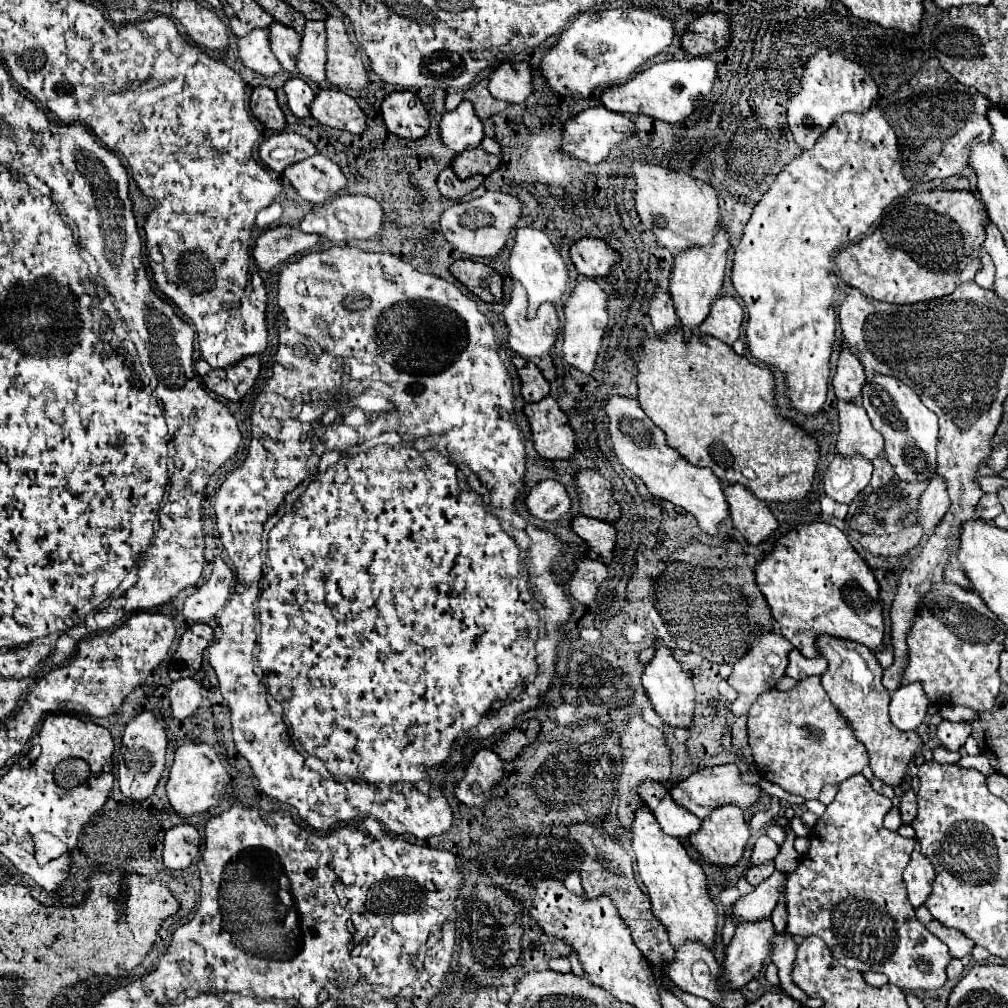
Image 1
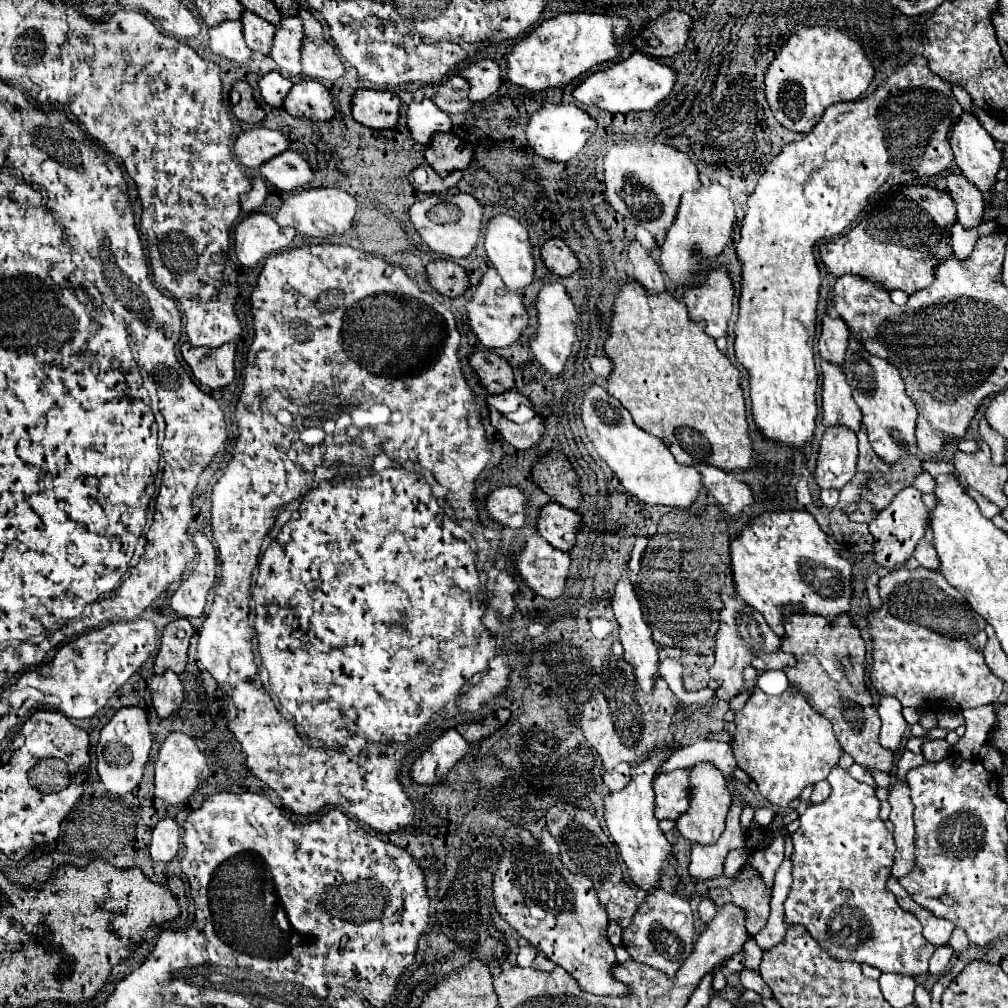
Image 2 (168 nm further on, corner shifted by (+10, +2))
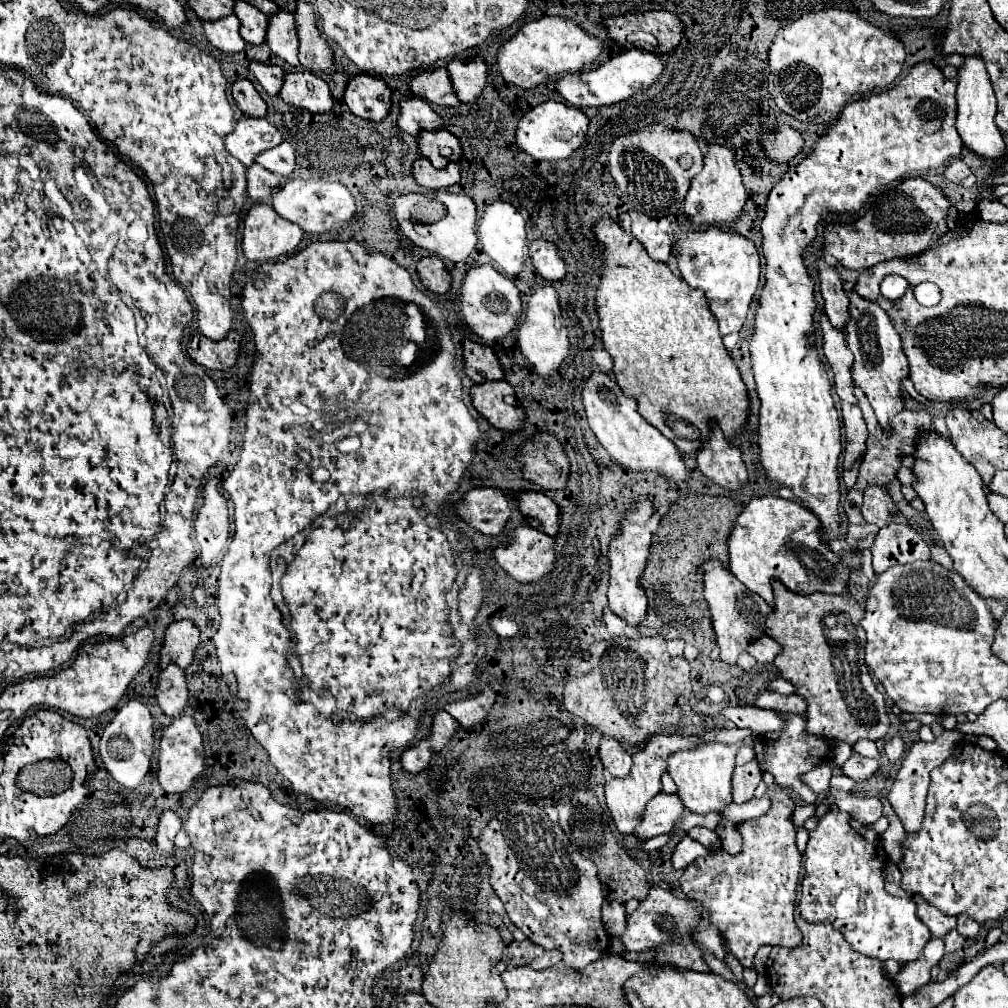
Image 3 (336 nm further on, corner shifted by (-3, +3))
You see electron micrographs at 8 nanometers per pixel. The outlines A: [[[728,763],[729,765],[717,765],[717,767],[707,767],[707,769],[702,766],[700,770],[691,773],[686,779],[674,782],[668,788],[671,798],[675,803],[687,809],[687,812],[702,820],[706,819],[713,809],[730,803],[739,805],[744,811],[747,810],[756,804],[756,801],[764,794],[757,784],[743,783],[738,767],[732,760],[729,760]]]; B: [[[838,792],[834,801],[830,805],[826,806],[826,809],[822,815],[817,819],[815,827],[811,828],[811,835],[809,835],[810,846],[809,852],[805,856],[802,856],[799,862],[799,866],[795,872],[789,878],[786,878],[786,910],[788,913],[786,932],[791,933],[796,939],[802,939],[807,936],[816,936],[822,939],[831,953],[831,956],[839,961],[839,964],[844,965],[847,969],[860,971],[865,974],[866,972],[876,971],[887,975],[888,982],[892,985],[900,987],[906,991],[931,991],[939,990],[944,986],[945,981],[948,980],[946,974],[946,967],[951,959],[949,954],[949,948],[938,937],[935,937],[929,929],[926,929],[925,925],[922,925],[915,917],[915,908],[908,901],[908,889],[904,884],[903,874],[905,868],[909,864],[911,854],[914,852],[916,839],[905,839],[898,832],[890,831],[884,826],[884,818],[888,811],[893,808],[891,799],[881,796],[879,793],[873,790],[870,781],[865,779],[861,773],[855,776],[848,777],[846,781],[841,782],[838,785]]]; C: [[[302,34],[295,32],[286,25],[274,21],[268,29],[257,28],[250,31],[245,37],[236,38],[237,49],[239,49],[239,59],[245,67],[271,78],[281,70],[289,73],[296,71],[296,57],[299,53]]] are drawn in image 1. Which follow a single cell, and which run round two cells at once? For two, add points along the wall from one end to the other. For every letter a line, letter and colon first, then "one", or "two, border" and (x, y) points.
A: one
B: one
C: two, border (268, 29), (267, 35), (270, 50), (282, 69)

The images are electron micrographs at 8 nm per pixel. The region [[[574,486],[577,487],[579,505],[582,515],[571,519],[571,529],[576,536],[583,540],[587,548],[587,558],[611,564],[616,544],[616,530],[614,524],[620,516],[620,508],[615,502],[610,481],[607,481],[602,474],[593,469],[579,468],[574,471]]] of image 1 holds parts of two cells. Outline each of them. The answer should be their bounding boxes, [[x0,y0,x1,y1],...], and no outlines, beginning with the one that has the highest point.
[[574,468,620,524],[571,515,616,564]]

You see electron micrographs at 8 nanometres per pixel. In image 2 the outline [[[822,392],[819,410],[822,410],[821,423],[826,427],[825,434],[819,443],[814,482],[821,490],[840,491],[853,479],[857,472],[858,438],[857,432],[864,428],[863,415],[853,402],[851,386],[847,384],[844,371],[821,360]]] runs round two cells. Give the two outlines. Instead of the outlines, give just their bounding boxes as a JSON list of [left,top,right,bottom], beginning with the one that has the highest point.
[[819,360,864,432],[814,427,857,491]]

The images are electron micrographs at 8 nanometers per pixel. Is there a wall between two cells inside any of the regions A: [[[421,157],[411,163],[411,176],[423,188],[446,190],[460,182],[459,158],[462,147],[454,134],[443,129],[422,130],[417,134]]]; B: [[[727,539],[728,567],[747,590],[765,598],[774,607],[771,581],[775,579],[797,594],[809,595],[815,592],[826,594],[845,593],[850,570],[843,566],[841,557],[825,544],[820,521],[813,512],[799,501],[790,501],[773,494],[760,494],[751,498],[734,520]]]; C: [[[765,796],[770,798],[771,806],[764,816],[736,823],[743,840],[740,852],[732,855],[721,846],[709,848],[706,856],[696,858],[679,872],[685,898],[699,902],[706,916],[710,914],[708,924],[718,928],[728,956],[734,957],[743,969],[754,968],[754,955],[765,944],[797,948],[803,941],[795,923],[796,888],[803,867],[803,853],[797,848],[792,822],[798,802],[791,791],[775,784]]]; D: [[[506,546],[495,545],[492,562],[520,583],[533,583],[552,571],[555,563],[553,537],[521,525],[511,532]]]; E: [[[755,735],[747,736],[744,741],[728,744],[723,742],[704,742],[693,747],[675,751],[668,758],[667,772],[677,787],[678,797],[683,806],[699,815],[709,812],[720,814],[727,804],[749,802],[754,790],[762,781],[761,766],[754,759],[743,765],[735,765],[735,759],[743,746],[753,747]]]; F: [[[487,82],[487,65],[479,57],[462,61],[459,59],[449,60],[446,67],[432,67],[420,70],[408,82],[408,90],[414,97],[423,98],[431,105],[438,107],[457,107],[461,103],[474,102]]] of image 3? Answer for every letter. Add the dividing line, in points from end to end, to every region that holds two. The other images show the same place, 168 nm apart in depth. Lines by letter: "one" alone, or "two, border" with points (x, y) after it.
A: two, border (421, 157), (425, 157), (435, 167), (439, 168), (449, 161), (458, 162)
B: one
C: one
D: one
E: two, border (735, 765), (730, 778), (730, 792), (733, 800)
F: two, border (445, 67), (451, 91), (461, 102)

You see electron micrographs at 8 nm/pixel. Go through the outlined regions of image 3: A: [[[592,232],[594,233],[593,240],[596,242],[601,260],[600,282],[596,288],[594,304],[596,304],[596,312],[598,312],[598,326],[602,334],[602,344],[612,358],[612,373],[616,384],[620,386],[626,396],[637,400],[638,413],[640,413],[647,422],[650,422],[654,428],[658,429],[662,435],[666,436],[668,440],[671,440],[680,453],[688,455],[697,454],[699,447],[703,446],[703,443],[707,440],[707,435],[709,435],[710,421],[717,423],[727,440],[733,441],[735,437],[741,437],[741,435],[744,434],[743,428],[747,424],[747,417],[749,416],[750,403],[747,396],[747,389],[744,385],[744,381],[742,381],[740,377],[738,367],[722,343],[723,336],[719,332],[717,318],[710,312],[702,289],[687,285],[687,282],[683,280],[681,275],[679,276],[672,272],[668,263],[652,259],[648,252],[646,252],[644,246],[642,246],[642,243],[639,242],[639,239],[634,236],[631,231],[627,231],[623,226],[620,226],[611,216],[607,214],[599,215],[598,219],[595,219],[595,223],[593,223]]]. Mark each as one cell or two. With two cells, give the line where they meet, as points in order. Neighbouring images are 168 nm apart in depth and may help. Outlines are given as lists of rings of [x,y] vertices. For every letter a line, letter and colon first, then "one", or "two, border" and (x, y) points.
A: one

